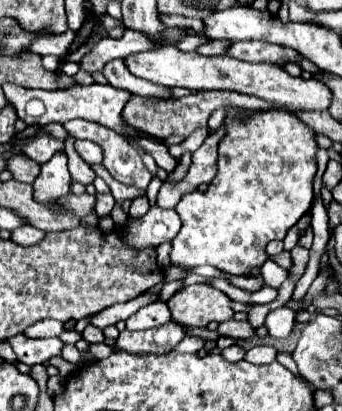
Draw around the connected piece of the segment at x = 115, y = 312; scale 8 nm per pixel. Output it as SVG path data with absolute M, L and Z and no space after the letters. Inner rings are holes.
M145 292L145 294L139 294L137 298L127 300L127 302L113 304L113 306L109 306L109 308L93 314L93 316L91 316L91 324L97 326L97 328L105 328L105 326L109 326L109 324L117 324L119 320L127 320L131 314L135 314L135 312L137 312L139 308L143 308L147 302L153 302L153 300L157 300L157 298L159 298L157 294Z

